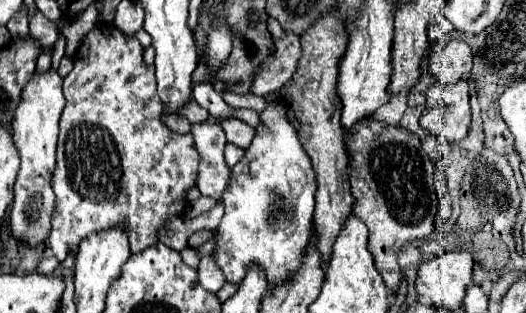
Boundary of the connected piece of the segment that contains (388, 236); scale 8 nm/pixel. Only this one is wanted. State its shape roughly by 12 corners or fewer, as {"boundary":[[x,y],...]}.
{"boundary":[[366,118],[346,136],[354,214],[386,288],[436,230],[420,138]]}

